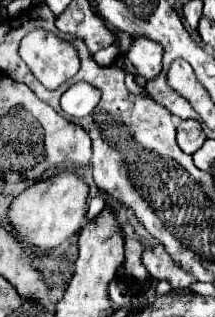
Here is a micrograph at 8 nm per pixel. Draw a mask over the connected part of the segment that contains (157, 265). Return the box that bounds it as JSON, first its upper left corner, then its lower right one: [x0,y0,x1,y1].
[143,250,195,288]

